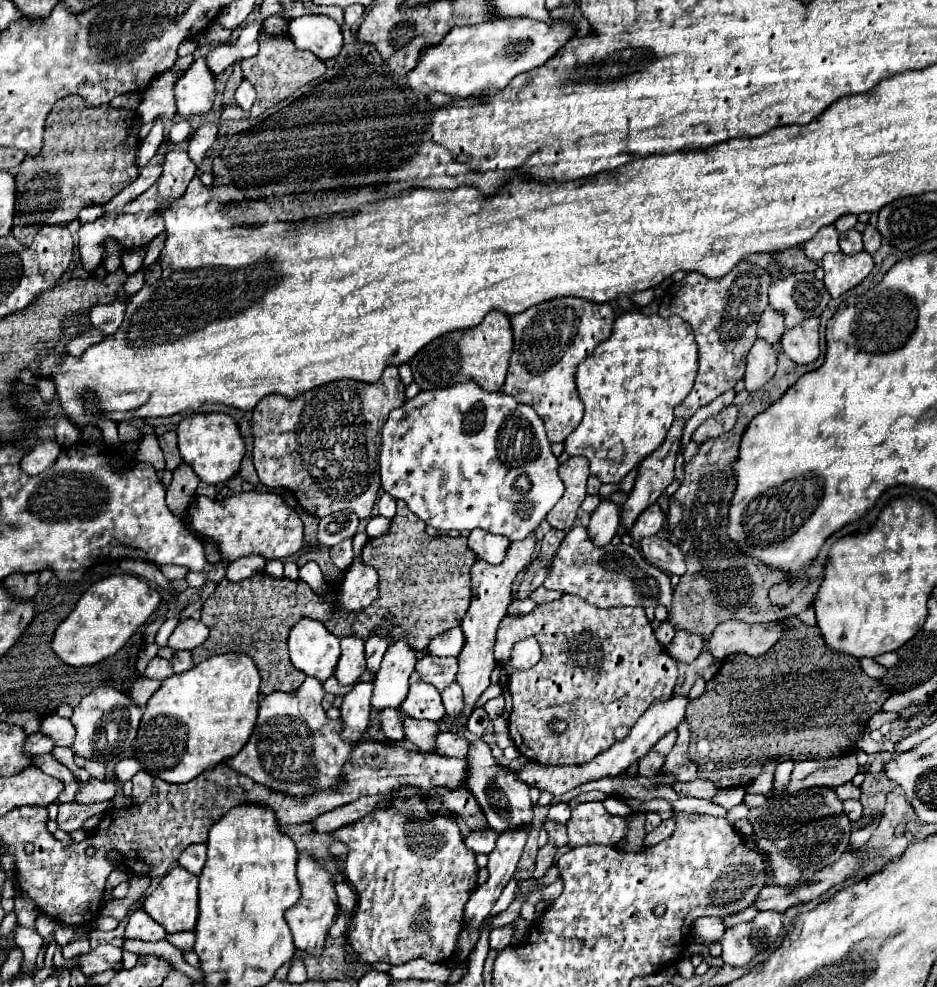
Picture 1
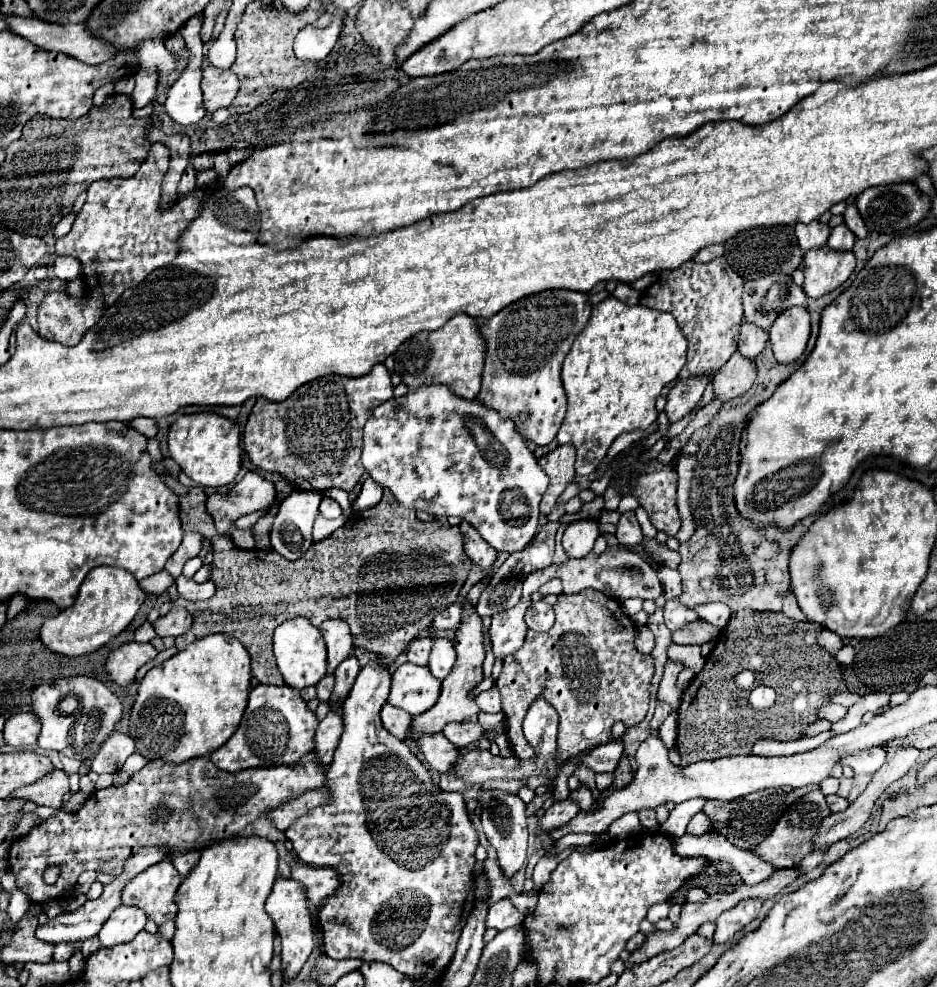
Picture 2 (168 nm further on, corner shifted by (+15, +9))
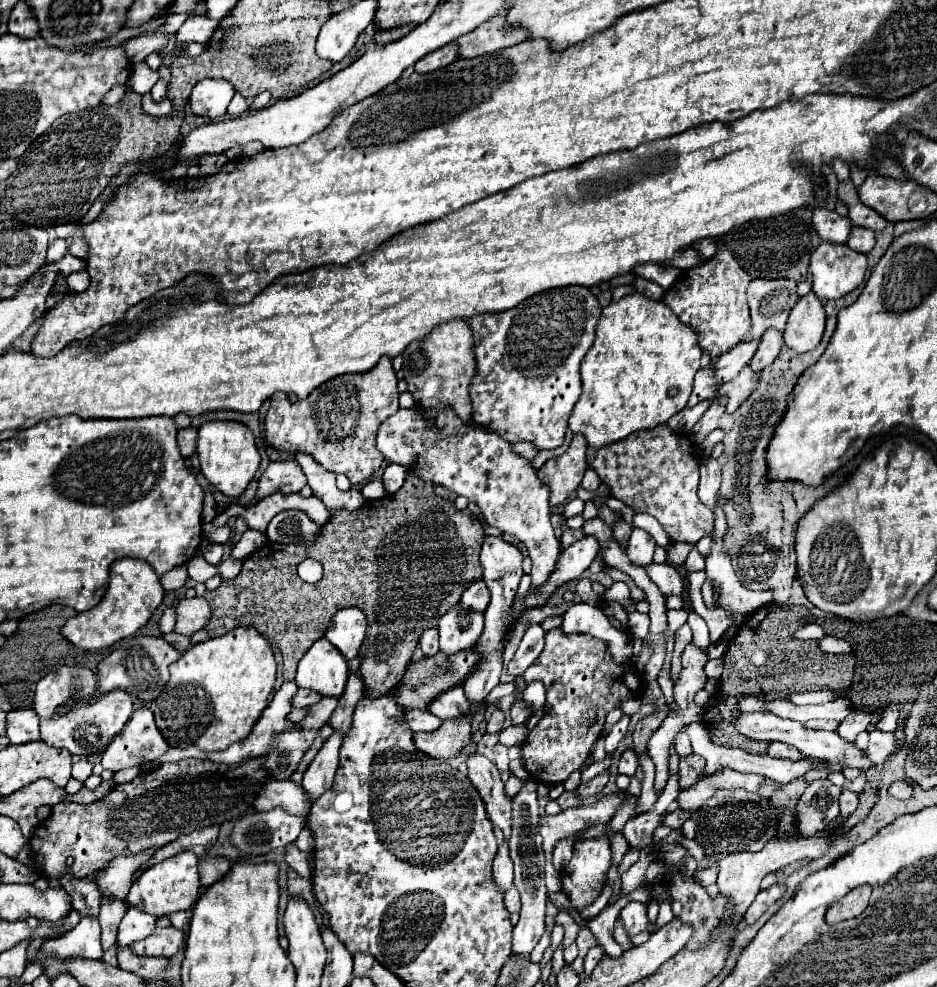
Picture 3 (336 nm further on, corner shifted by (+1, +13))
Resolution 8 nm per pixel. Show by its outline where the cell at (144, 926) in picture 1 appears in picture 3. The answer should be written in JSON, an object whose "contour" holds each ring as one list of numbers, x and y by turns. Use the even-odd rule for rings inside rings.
{"contour":[[129,908,125,918,119,924,119,946,131,946,133,942,145,940,155,930,155,916,139,910]]}

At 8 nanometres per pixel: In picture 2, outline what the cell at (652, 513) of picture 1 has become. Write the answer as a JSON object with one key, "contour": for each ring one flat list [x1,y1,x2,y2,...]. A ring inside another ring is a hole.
{"contour":[[623,512,621,518,619,518,619,524,617,524,617,540,621,546,637,546,641,544,643,540,643,534,641,534,641,526,635,518,635,512]]}

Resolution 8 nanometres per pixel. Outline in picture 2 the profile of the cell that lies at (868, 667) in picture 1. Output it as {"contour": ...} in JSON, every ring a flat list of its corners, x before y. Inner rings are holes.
{"contour":[[823,630,821,634,819,634,819,638,817,638,817,642,831,654,831,656,835,656,845,644,843,644,843,640,835,634,835,632,829,632,829,630]]}

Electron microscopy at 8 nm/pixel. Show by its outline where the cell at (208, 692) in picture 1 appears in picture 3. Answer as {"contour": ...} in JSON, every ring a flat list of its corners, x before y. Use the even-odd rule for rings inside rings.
{"contour":[[235,628,223,636,209,638,201,644,191,646,187,652,181,654,177,662,169,666,169,672,171,678,163,694,159,694,159,698,151,706,159,730,173,748,197,746,211,752,229,748,233,742,243,740,253,730,261,712,271,702,273,686,277,680,277,660,271,644,255,628]]}

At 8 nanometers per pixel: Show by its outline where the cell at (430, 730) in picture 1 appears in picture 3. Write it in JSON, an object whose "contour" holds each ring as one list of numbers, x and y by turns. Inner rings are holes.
{"contour":[[481,754,467,756,469,780,481,794,487,810,487,818,497,824,503,834,511,832,511,798,505,796,505,784,499,776,497,766]]}

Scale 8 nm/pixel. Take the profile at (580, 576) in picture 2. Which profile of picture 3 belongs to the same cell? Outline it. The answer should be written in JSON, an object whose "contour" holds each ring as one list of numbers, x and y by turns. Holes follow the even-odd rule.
{"contour":[[649,564,645,570,665,596,683,594,687,590,687,582,677,568,671,568,667,564]]}

